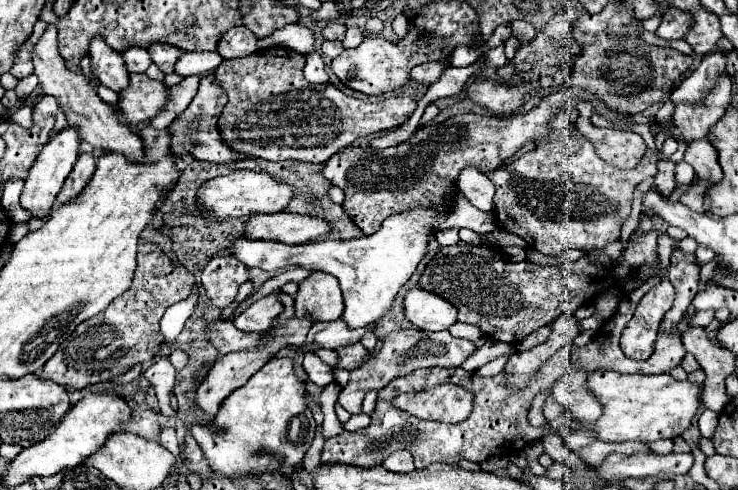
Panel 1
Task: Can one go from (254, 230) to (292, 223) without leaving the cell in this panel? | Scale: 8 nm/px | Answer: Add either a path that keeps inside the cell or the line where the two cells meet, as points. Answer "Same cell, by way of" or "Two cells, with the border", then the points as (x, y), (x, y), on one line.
Same cell, by way of (273, 223)

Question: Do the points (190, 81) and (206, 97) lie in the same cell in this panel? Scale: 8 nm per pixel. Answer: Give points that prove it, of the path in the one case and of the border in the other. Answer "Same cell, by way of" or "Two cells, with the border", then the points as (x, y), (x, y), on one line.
Two cells, with the border (179, 116), (184, 113), (187, 106), (193, 101), (195, 94), (198, 92), (202, 77)

